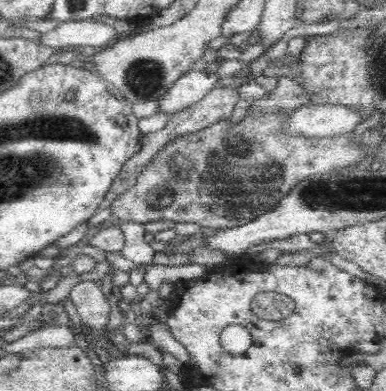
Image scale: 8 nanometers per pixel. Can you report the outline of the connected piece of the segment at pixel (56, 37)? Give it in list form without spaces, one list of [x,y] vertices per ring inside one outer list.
[[[92,19],[61,22],[51,32],[41,35],[40,44],[53,48],[69,46],[100,46],[100,50],[118,39],[114,28]]]

